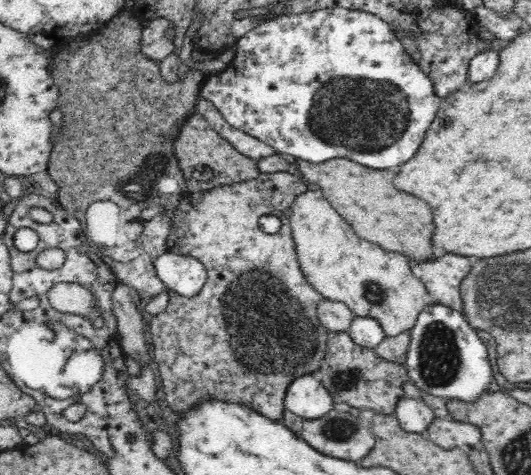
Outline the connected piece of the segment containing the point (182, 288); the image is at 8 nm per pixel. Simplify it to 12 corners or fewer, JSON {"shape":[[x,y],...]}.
{"shape":[[169,250],[154,266],[166,290],[195,296],[208,277],[200,260]]}

